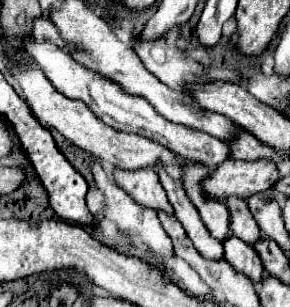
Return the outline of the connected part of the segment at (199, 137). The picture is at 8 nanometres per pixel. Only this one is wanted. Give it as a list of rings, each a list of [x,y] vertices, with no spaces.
[[[29,35],[23,41],[23,51],[37,61],[37,65],[43,69],[45,77],[53,83],[53,87],[57,91],[61,91],[69,99],[83,101],[103,123],[115,127],[117,131],[137,133],[137,135],[143,135],[147,139],[155,139],[155,143],[163,143],[163,147],[167,147],[169,151],[175,151],[175,155],[179,155],[179,159],[199,161],[199,163],[203,163],[207,167],[219,165],[225,159],[229,159],[229,151],[227,151],[229,147],[227,147],[227,143],[223,143],[221,139],[215,139],[215,137],[211,137],[211,135],[207,135],[203,131],[195,131],[195,129],[189,129],[185,125],[169,123],[145,99],[129,95],[119,85],[115,85],[113,81],[103,79],[95,71],[85,69],[83,65],[79,65],[77,61],[73,61],[61,47],[49,43],[49,41],[37,43],[33,39],[33,35]]]

